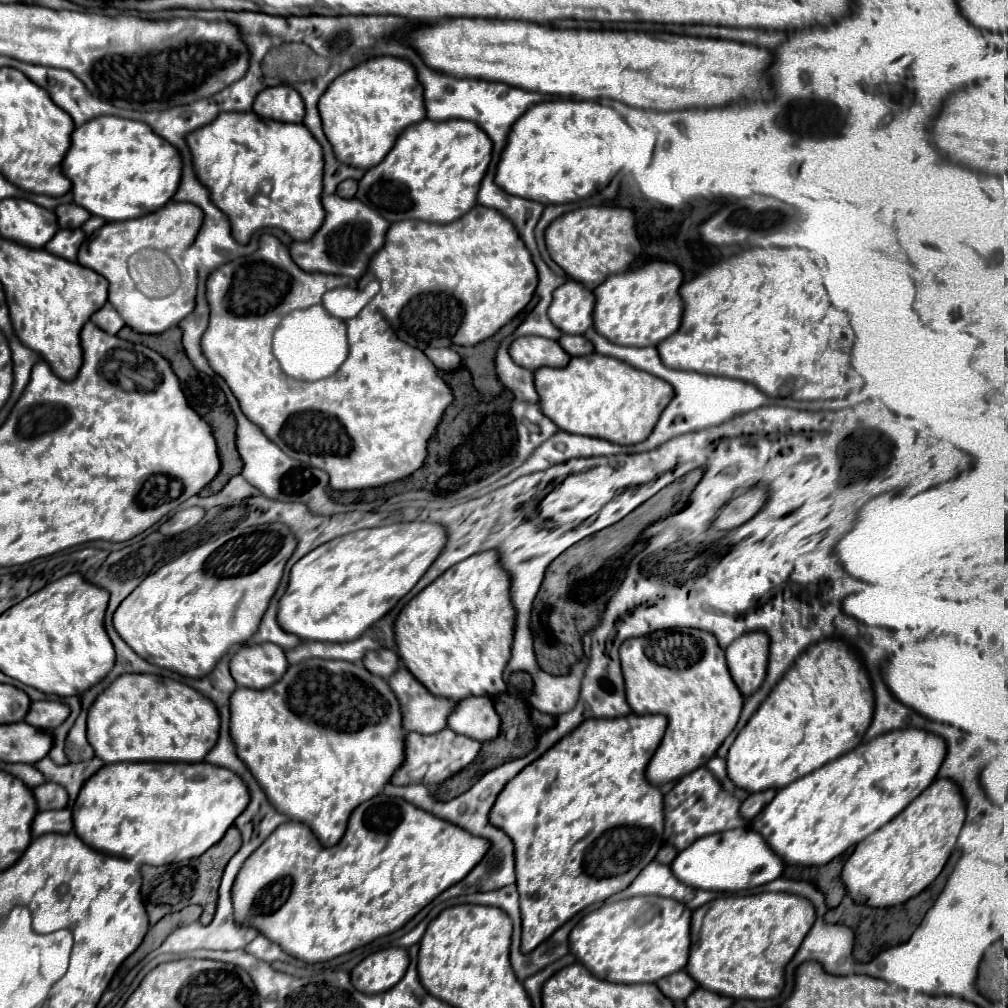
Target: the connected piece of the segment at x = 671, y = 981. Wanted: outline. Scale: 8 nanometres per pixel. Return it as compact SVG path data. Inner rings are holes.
M676 971L674 975L668 975L656 983L664 995L672 1001L684 1001L698 985L686 971Z

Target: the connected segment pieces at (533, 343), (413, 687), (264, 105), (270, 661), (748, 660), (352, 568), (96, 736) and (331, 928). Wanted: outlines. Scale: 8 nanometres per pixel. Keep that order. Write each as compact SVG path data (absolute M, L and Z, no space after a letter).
M518 337L510 345L514 363L534 371L536 367L566 367L570 355L552 339L546 337Z
M400 667L388 679L388 685L392 687L394 695L400 701L404 731L430 735L446 727L446 719L454 709L452 701L434 697L404 667Z
M278 85L260 91L252 109L260 117L284 123L302 123L304 119L304 101L290 85Z
M274 643L244 645L230 659L230 673L240 687L264 689L276 683L288 669L286 653Z
M760 631L742 635L726 649L726 661L728 661L730 675L732 675L734 683L738 685L740 693L744 697L756 693L760 689L760 683L764 683L764 671L768 671L768 637Z
M410 521L394 523L386 527L360 529L342 537L336 537L318 549L304 555L290 571L288 589L280 599L278 625L304 641L328 641L344 643L358 639L374 621L384 617L428 571L434 559L440 555L446 543L446 531L438 523Z
M138 673L132 679L116 679L108 689L104 689L88 711L88 743L92 745L98 759L104 763L120 761L182 761L196 763L204 761L204 755L216 745L216 731L220 729L220 717L210 699L194 691L192 687L178 683L174 679L164 679L158 675Z
M376 795L358 805L350 815L342 841L332 849L322 847L304 823L288 821L284 827L278 827L264 841L264 847L260 847L260 851L256 851L240 869L240 875L232 885L236 923L256 927L260 935L268 937L300 961L328 961L400 929L434 897L464 879L464 875L468 875L484 857L488 847L490 843L486 839L474 837L404 799L388 795Z

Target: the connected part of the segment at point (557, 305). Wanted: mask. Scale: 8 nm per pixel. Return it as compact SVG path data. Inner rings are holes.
M570 279L554 291L550 319L562 333L582 335L588 327L592 327L592 307L592 291Z

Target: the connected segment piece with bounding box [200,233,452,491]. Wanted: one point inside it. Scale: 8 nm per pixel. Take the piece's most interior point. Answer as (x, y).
(368, 425)

